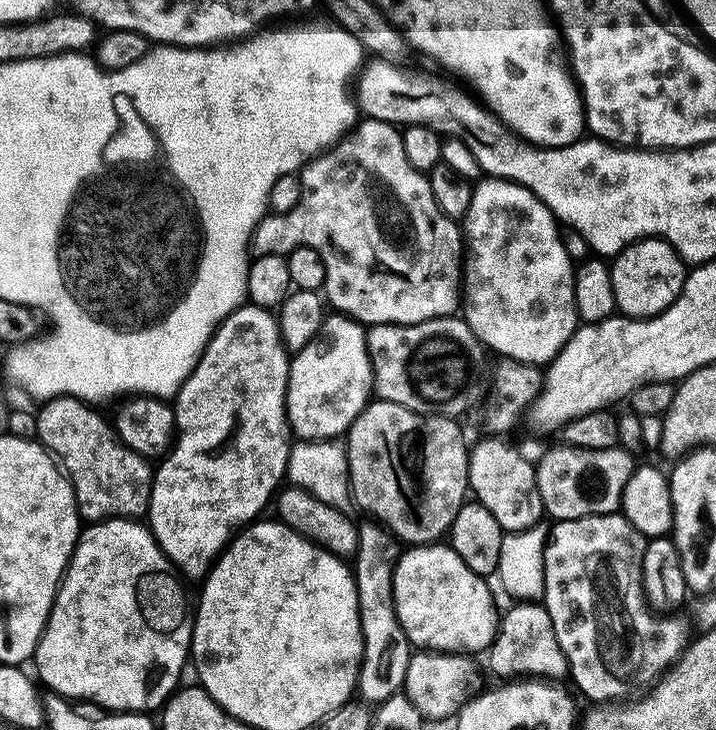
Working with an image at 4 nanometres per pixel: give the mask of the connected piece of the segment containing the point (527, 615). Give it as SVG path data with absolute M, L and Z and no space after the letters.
M516 602L508 613L499 617L496 636L486 650L488 668L496 678L547 678L556 682L569 675L569 664L558 646L554 622L540 602Z

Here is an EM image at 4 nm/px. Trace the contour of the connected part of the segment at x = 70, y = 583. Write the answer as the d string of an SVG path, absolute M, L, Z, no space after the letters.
M117 518L89 523L81 531L79 540L76 541L76 549L72 551L72 556L68 560L68 569L64 572L64 579L60 582L60 589L56 592L48 621L36 647L34 665L36 664L37 673L35 672L35 675L38 677L39 683L48 692L56 692L69 701L93 700L94 703L101 704L101 709L104 710L148 714L153 711L151 708L163 709L164 703L168 701L169 696L176 691L181 683L180 675L184 672L184 663L186 665L189 663L192 646L192 621L194 619L194 612L190 604L188 608L188 592L184 589L185 581L173 571L173 568L174 565L168 559L168 555L152 537L152 529L148 527L147 523L136 518Z

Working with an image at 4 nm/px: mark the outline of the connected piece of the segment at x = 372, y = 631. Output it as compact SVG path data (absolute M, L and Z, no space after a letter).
M372 522L364 523L368 524L359 525L360 542L354 553L360 629L364 639L364 657L360 663L360 679L356 681L356 692L365 705L379 706L403 689L406 666L414 648L408 643L394 606L392 575L398 559L397 541L383 527Z

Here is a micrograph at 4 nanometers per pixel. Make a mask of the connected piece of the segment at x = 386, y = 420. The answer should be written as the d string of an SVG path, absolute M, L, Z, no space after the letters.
M379 398L364 405L364 408L354 418L354 422L346 433L346 447L348 449L348 485L352 488L352 503L365 512L365 517L371 518L377 525L383 526L397 541L408 546L423 546L443 541L451 533L454 518L458 518L458 510L466 503L470 496L468 482L468 453L469 445L464 445L464 436L455 419L442 416L423 416L414 410L406 410L406 406L398 406L398 402L390 402Z

